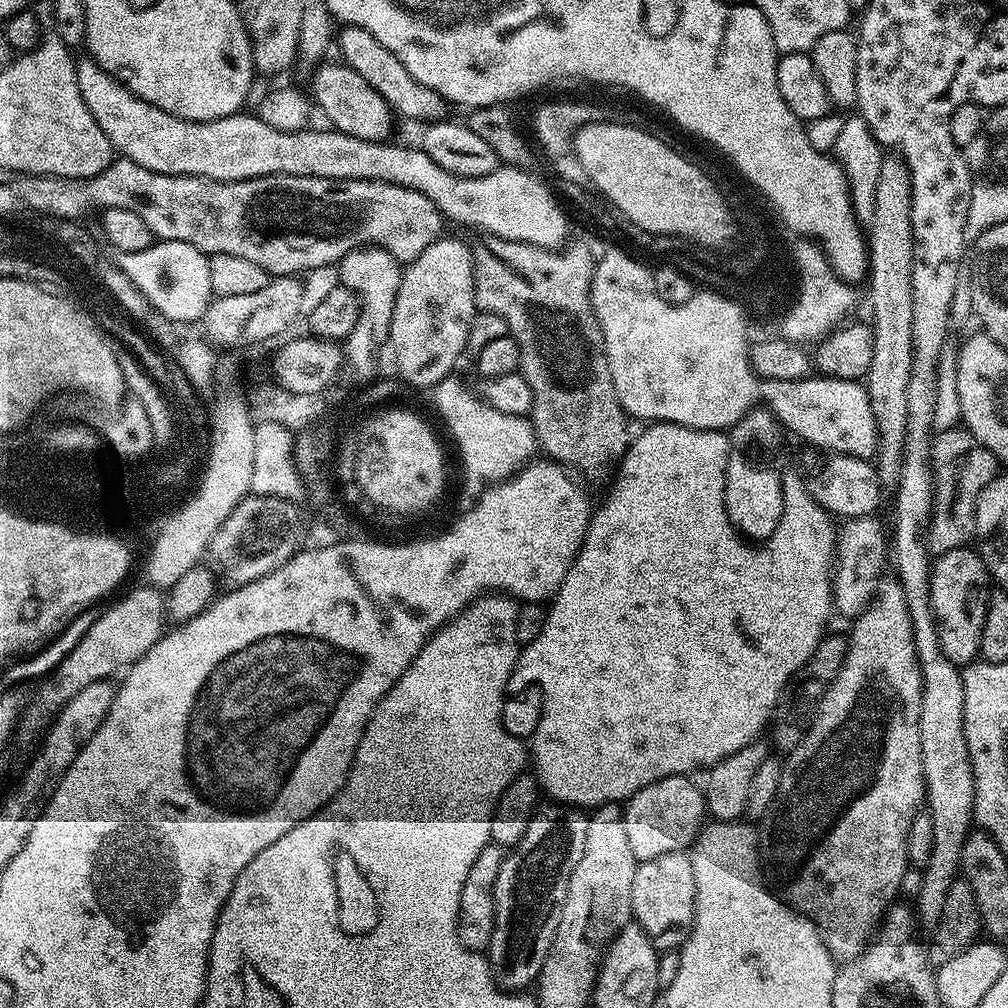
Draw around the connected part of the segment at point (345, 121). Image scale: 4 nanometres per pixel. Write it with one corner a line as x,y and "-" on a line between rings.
343,62
328,63
321,63
313,71
317,72
312,76
313,97
311,96
311,99
314,104
314,99
316,99
316,104
324,111
325,118
332,123
329,125
335,131
350,134
354,138
387,141
391,137
388,135
392,132
394,113
382,98
382,94
378,94
378,90
374,90
374,86
370,86
370,82
366,82
366,78
362,78
362,74
358,74
347,64

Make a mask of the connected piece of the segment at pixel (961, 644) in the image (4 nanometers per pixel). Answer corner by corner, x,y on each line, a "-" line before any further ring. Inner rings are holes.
971,547
955,548
933,559
930,606
936,619
938,642
942,646
942,654
957,666
973,663
980,655
980,639
992,593
990,577
979,551

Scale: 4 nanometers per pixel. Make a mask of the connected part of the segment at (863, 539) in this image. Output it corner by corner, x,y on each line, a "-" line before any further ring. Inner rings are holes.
876,516
844,520
836,538
832,598
835,611
847,618
855,618
867,610
868,603
876,595
876,588
885,575
884,563
888,564
890,560
890,536
885,525
883,528
878,521

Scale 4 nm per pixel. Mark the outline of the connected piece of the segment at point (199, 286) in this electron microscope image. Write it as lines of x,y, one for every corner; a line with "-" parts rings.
177,240
156,242
144,251
119,253
117,260
119,268
155,310
172,323
201,321
214,299
209,257
190,243

